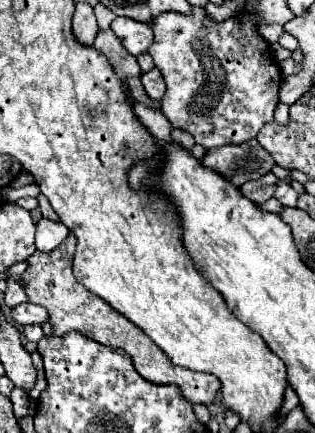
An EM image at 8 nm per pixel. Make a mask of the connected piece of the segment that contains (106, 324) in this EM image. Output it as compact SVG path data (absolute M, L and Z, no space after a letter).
M69 234L69 238L63 240L53 252L37 250L33 256L27 258L27 270L21 276L21 284L23 284L23 290L29 298L29 302L39 304L49 310L49 316L51 316L49 322L53 326L51 336L61 338L69 332L81 332L83 336L91 336L99 344L123 348L131 356L137 372L141 376L145 376L145 380L155 382L155 384L177 384L191 404L211 404L215 400L217 390L221 388L221 384L215 376L193 372L193 370L171 364L169 358L161 352L161 348L157 344L153 344L153 340L149 340L149 336L145 336L145 332L141 332L133 322L123 318L105 300L101 300L93 292L89 292L85 286L81 286L75 280L75 276L71 272L75 244L77 244L75 236Z

